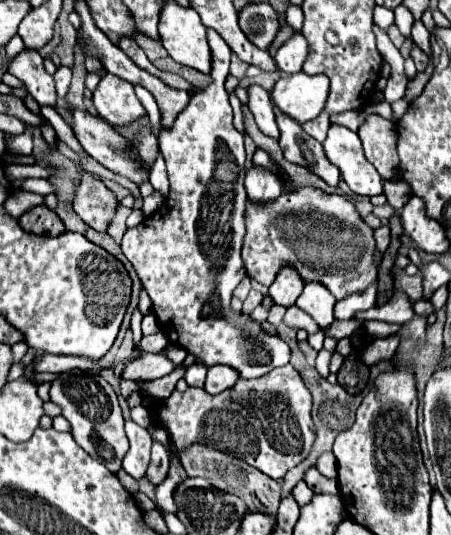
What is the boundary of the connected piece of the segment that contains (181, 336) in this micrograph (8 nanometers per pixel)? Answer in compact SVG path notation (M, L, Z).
M207 28L207 38L209 38L209 46L211 46L211 52L213 52L213 70L211 70L211 78L213 82L201 90L199 94L193 94L187 108L179 112L177 120L173 122L171 128L167 130L161 130L159 134L159 148L161 148L161 154L165 158L165 164L167 164L167 176L169 176L169 182L171 182L171 188L169 188L169 196L165 200L165 206L161 206L157 212L153 212L149 218L145 218L139 226L133 226L133 228L127 228L125 236L123 236L123 242L121 242L121 250L123 254L133 262L141 282L143 282L143 288L145 292L149 294L151 302L153 302L153 312L161 324L161 332L173 342L173 344L179 344L183 346L189 354L195 354L197 360L201 360L205 366L213 366L213 364L225 364L225 366L231 366L235 370L239 370L241 378L259 378L259 376L265 376L267 372L271 372L273 368L277 366L285 366L289 364L289 346L277 338L277 336L271 336L271 334L265 334L263 328L253 322L247 314L235 314L231 312L231 296L233 296L233 290L239 286L239 282L247 276L247 272L243 270L243 260L241 260L241 248L243 248L243 234L247 232L245 228L245 204L247 204L247 194L245 194L245 188L243 188L243 178L245 178L245 148L243 148L243 136L235 130L233 126L233 112L231 112L231 104L229 104L229 96L227 96L227 90L223 86L227 74L229 74L229 56L231 56L231 48L227 46L227 42L211 28Z

